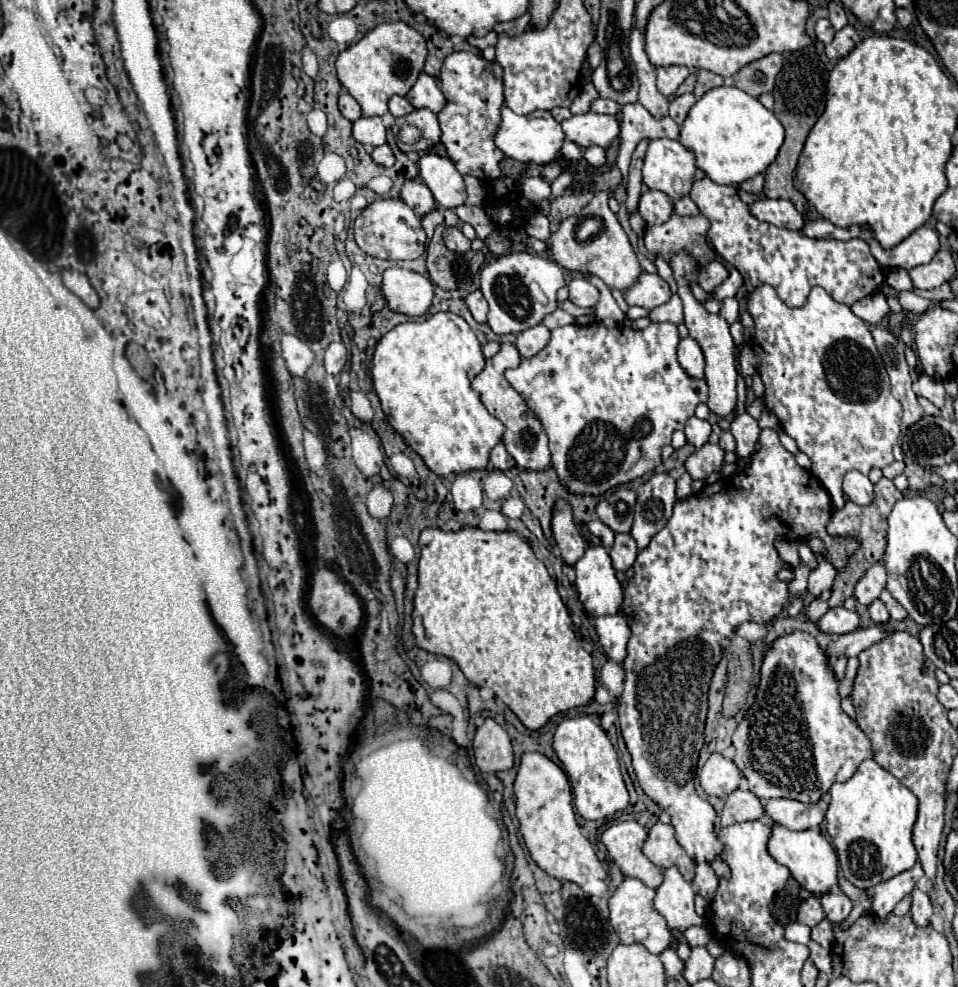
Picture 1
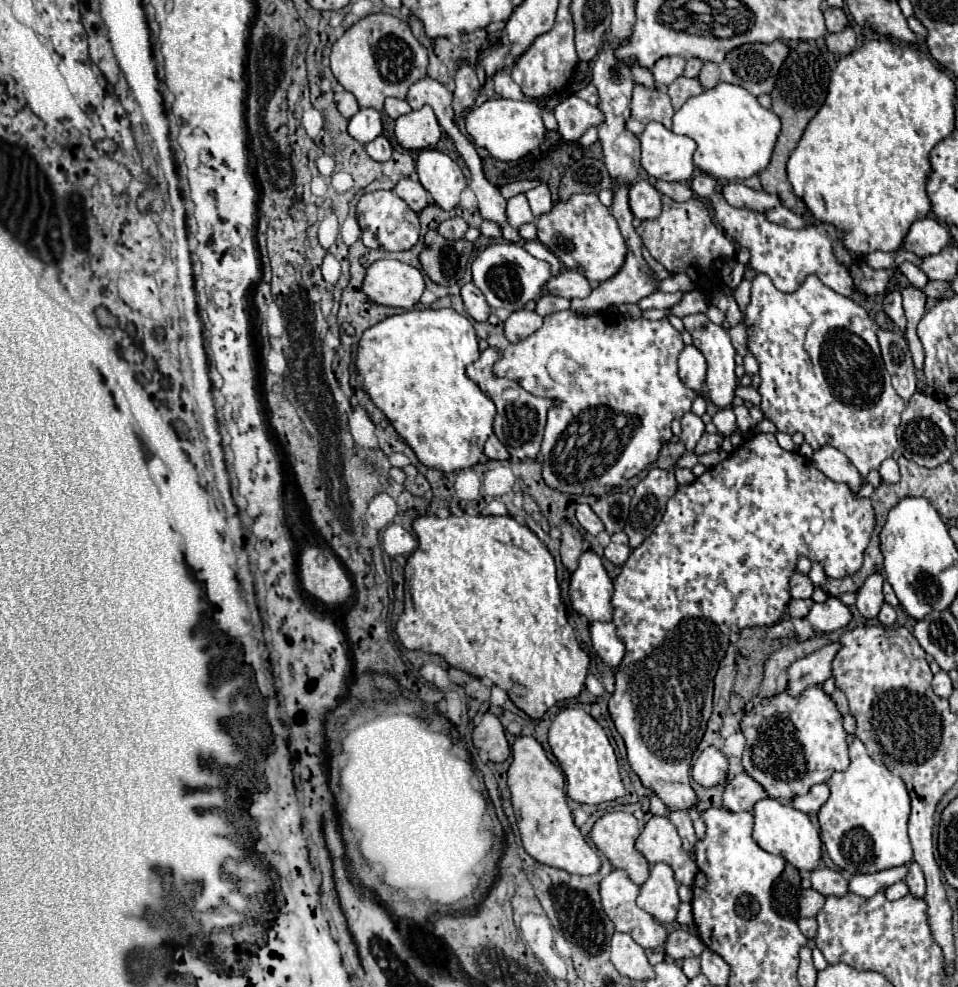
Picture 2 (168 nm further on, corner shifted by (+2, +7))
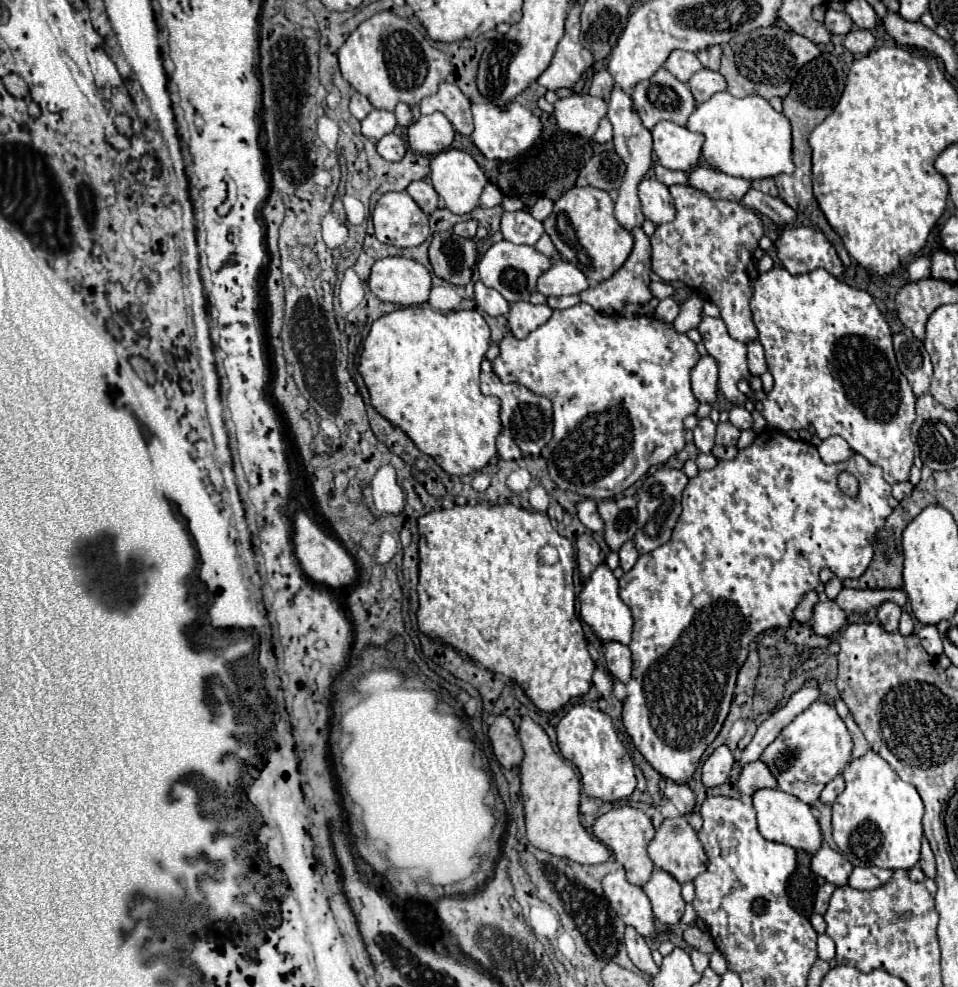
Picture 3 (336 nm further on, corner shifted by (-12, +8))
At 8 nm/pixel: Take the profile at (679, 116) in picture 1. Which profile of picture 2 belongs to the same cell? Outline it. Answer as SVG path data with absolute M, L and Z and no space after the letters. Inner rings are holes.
M680 76L680 78L676 78L676 80L668 86L668 96L670 96L672 106L674 106L676 110L680 110L688 98L698 96L698 94L702 94L702 92L704 92L704 88L702 88L702 84L700 84L698 78Z

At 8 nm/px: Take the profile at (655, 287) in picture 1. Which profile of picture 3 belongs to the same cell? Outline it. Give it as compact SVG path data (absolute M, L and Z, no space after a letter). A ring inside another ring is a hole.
M636 227L636 231L632 231L632 235L634 235L634 249L632 249L628 261L608 281L602 281L598 285L592 285L588 291L582 291L580 293L580 299L584 303L592 305L600 313L614 315L626 303L648 303L652 299L652 291L650 291L650 263L652 263L650 237L640 227Z

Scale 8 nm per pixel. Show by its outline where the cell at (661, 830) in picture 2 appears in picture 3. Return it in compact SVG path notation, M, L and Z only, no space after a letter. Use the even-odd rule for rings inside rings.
M682 815L672 817L672 819L664 819L664 823L658 827L654 839L648 845L648 855L656 867L674 875L674 879L680 883L694 881L708 867L708 857L706 857L700 841L698 841L698 835L692 829L692 825L688 823L688 819Z

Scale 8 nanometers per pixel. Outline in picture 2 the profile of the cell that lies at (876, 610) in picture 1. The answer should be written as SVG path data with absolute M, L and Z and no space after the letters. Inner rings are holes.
M884 604L880 614L878 614L878 622L882 626L892 626L896 622L896 610L890 606L890 604Z

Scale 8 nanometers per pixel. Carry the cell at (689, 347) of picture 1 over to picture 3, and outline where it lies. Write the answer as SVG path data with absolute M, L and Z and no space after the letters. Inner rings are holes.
M710 355L700 357L692 369L692 391L698 401L714 403L718 393L718 365Z

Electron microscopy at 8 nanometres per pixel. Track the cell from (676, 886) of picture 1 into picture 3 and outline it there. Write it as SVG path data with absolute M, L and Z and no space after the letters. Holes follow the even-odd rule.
M654 869L652 879L642 887L652 903L654 917L664 925L674 925L684 915L684 899L680 895L680 883L666 871Z

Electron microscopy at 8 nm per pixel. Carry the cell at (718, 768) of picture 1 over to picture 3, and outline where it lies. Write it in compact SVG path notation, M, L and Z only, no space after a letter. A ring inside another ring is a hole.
M720 745L702 765L702 781L706 787L718 787L728 781L732 765L736 763L732 751L726 745Z

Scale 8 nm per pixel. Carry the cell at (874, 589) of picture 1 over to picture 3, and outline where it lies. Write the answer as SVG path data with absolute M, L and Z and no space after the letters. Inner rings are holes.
M892 601L882 603L882 605L878 607L878 619L880 619L880 623L884 625L884 629L890 631L890 633L896 633L896 631L898 631L900 613L902 613L902 609L900 609L896 603L892 603Z

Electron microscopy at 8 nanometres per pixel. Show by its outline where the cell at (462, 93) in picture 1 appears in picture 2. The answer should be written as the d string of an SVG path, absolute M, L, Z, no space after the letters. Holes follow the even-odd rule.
M460 66L456 72L456 88L454 88L454 110L456 118L464 112L464 108L472 106L478 92L480 92L480 80L474 66Z

